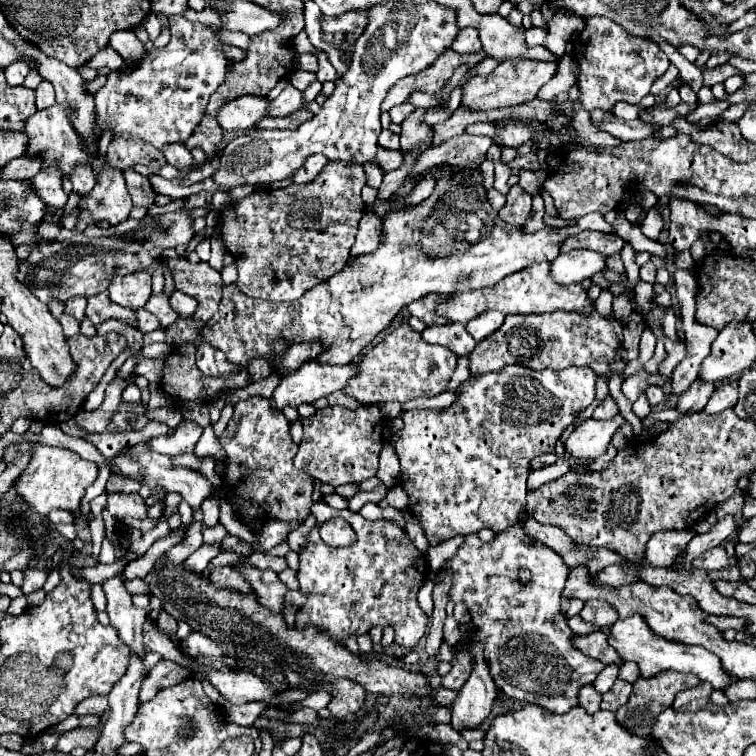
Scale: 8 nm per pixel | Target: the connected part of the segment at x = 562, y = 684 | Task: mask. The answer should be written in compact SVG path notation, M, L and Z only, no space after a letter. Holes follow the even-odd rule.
M517 522L507 530L495 534L491 542L483 542L477 534L467 536L463 546L449 560L449 568L451 568L449 600L453 600L453 604L463 602L471 614L473 624L479 628L479 634L472 643L485 644L485 658L489 660L489 668L493 672L497 688L511 698L539 704L557 714L565 714L569 712L569 708L577 706L581 688L593 684L593 680L605 668L605 664L577 652L571 644L573 632L567 626L567 618L561 614L561 592L569 578L569 566L563 562L561 554L545 546L543 542L531 538ZM521 568L527 568L533 576L527 584L521 584L517 580Z

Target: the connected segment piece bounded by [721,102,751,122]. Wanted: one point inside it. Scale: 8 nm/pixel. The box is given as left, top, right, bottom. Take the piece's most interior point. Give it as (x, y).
(735, 111)

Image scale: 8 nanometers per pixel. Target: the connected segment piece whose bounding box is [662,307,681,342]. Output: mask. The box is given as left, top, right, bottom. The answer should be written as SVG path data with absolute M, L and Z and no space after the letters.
M671 307L665 308L664 310L662 327L666 337L670 338L674 342L681 341L677 333L675 332L675 312Z

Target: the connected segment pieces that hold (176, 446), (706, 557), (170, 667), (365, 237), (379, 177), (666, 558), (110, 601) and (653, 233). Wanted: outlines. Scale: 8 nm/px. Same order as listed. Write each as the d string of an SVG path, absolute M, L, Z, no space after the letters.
M183 422L177 430L173 430L173 434L151 438L149 448L161 454L167 454L167 456L175 456L181 452L193 452L201 432L203 430L195 422Z
M721 546L707 550L701 558L695 560L695 566L697 566L699 570L705 570L705 572L707 572L707 570L719 570L719 568L725 568L725 566L731 566L731 564L735 564L735 560L731 560L731 558L727 556L725 548L721 548Z
M161 660L143 680L141 684L141 692L139 692L139 702L147 702L151 700L159 690L163 688L171 688L179 682L183 682L185 678L189 678L191 672L189 668L183 668L171 660Z
M367 210L359 222L359 232L357 232L355 244L351 248L351 256L359 256L363 252L373 252L373 248L377 248L379 232L381 232L379 214L375 210Z
M365 164L363 166L363 170L365 170L365 174L367 174L367 184L369 186L373 186L373 188L379 188L381 186L381 182L383 182L383 172L381 172L381 168L377 166L377 164Z
M685 530L685 532L657 532L647 542L645 560L651 566L669 568L675 562L675 558L679 556L679 552L685 548L685 544L693 536L695 536L693 530Z
M119 578L105 580L103 592L107 596L107 614L111 618L111 626L117 628L119 638L129 646L133 656L145 658L147 648L143 644L143 622L147 612L133 606L131 594L125 590Z
M649 208L645 220L641 222L641 232L643 232L647 238L657 240L659 234L661 234L661 230L663 230L663 214L661 214L657 208Z

